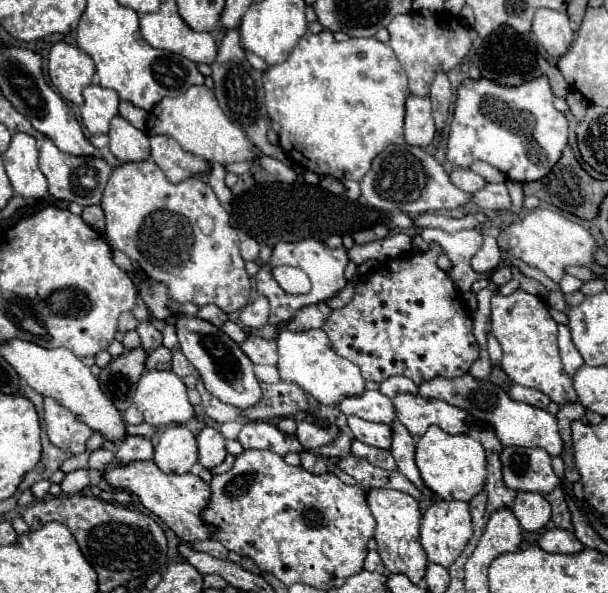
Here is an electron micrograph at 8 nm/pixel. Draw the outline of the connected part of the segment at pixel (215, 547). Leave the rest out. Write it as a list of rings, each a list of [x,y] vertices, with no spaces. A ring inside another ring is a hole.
[[[205,539],[205,541],[199,541],[199,543],[193,543],[193,547],[199,549],[199,551],[205,551],[205,553],[217,557],[217,559],[227,559],[227,555],[229,555],[229,551],[215,539]]]

